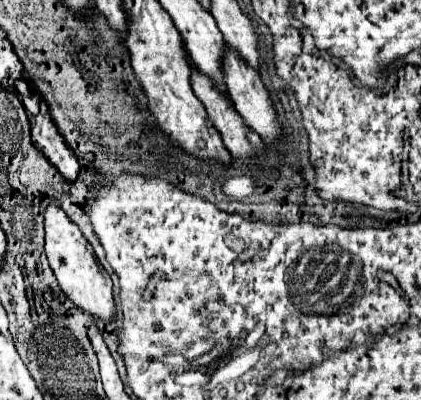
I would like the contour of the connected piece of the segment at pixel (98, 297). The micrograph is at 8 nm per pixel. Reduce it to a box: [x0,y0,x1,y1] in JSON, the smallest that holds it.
[45,202,115,322]

